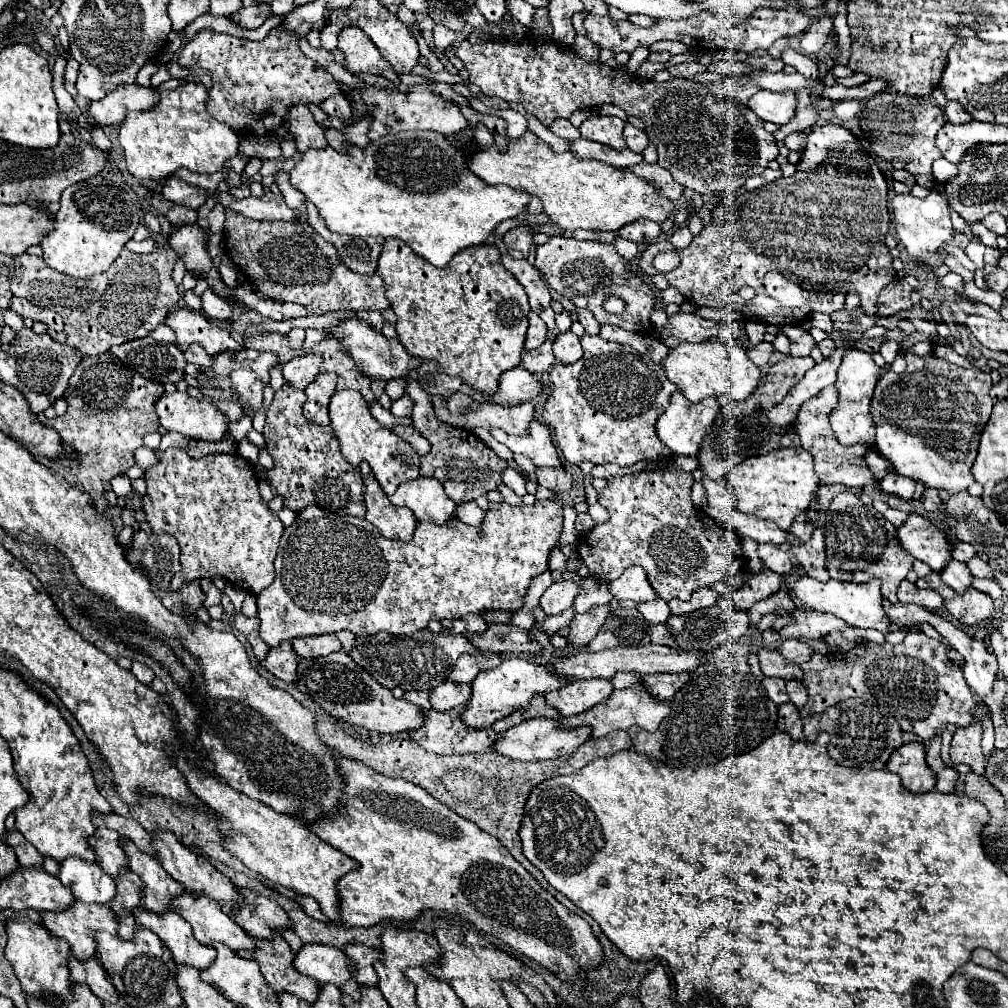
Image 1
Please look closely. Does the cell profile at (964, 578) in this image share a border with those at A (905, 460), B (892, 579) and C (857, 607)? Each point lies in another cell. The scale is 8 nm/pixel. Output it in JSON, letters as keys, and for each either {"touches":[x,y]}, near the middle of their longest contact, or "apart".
{"A":"apart","B":"apart","C":"apart"}

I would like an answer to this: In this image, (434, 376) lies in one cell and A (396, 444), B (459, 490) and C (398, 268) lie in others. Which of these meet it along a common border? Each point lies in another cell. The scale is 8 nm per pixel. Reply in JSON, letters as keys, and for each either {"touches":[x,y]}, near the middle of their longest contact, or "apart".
{"A":"apart","B":{"touches":[423,388]},"C":{"touches":[445,372]}}

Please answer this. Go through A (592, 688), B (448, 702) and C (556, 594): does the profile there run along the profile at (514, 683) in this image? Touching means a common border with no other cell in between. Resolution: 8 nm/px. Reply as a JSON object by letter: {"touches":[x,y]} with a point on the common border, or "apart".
{"A":{"touches":[556,688]},"B":{"touches":[469,695]},"C":"apart"}

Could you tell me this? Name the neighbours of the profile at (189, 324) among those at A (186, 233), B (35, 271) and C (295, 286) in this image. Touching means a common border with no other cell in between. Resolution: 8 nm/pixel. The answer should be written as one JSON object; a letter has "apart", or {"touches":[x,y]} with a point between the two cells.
{"A":"apart","B":{"touches":[170,312]},"C":"apart"}

